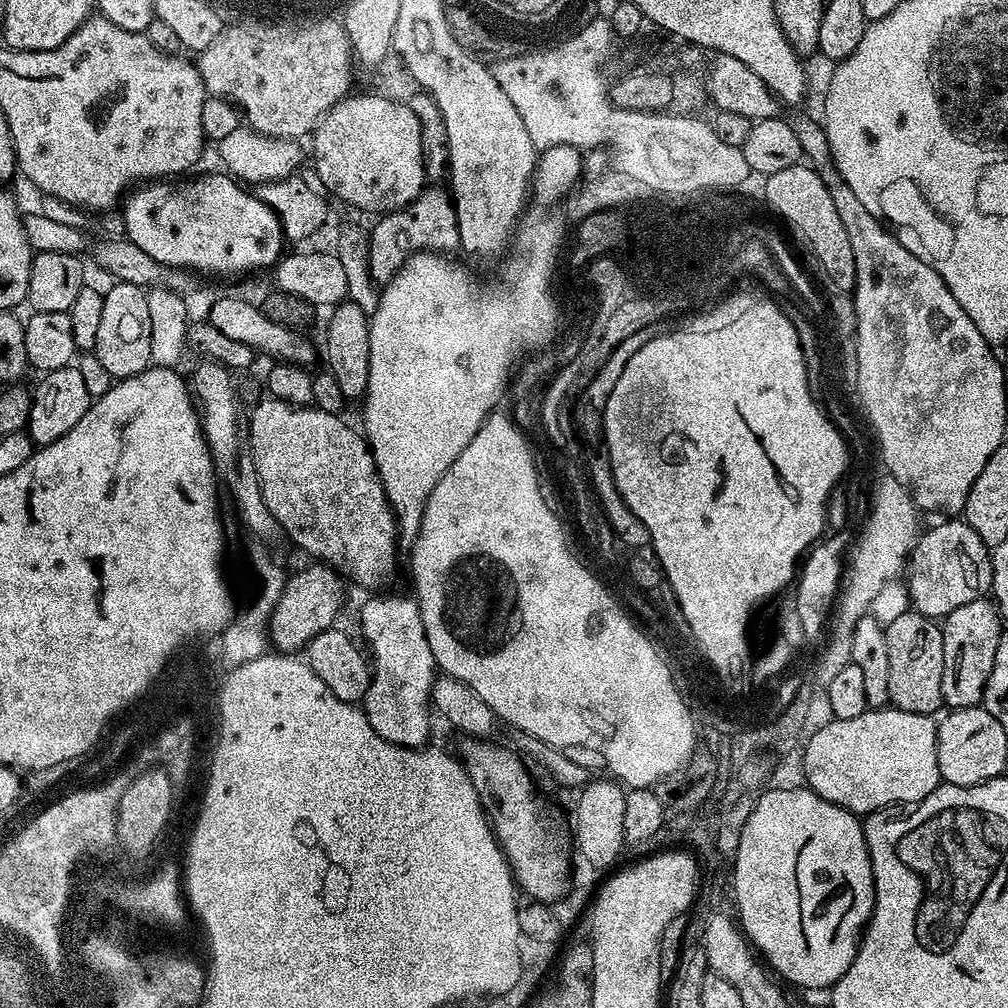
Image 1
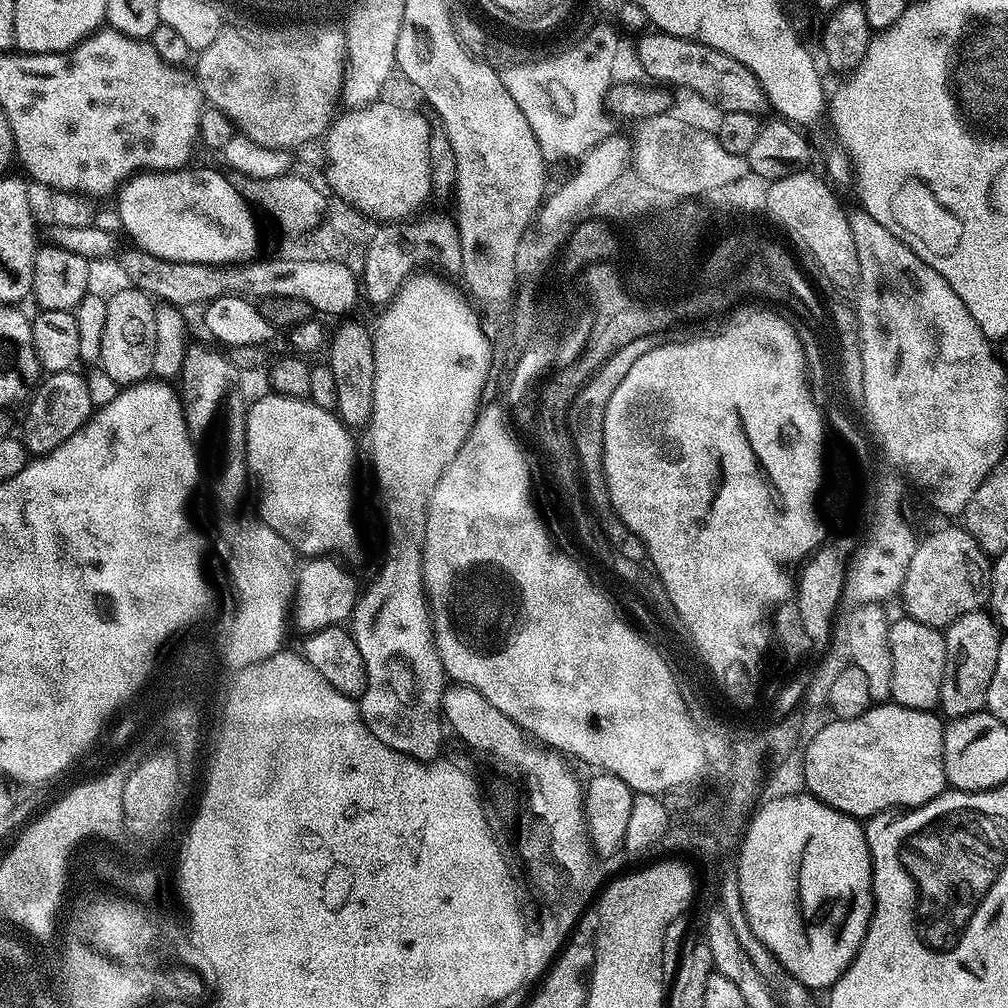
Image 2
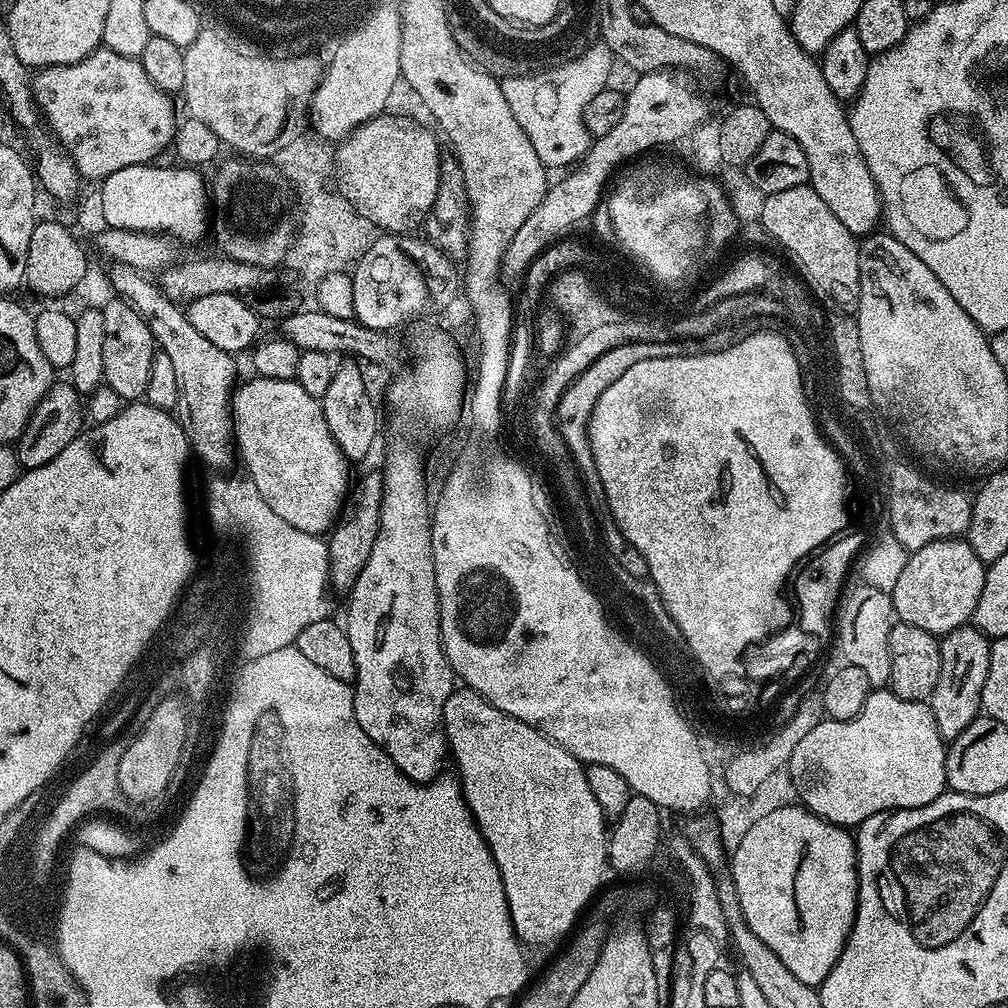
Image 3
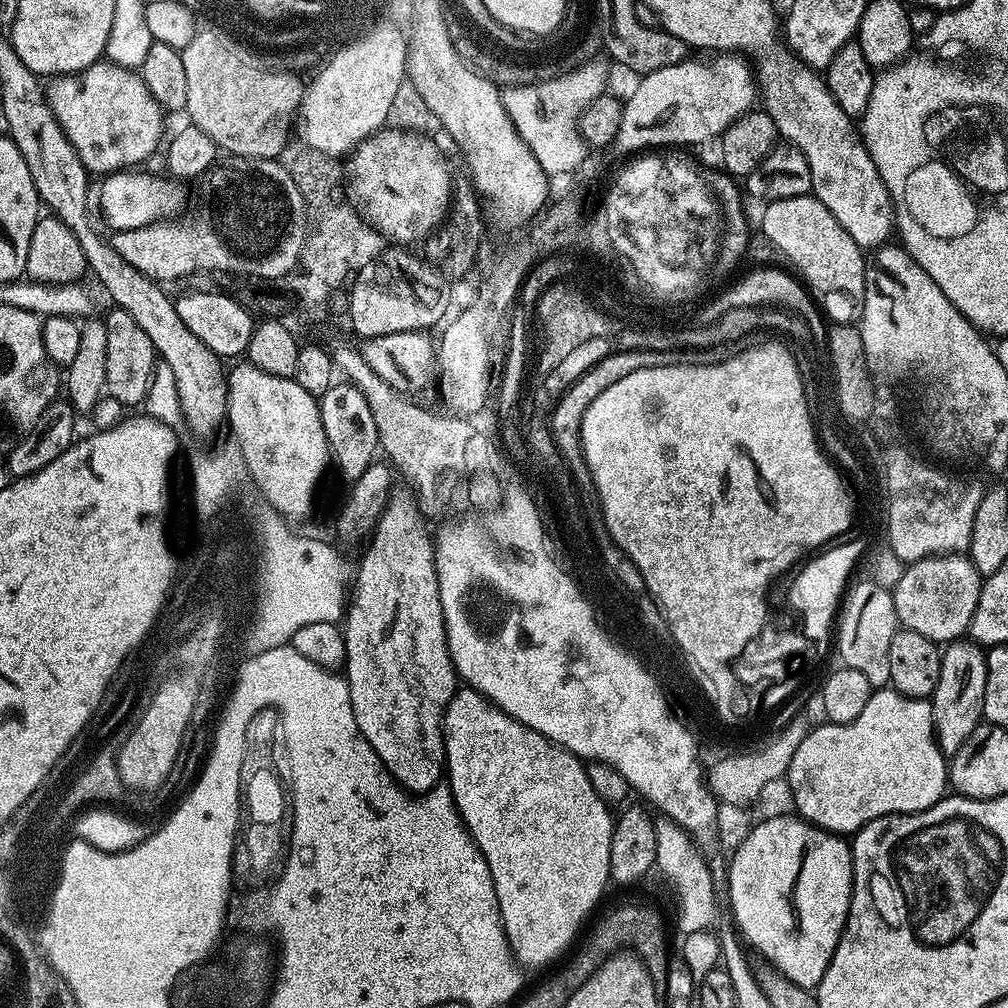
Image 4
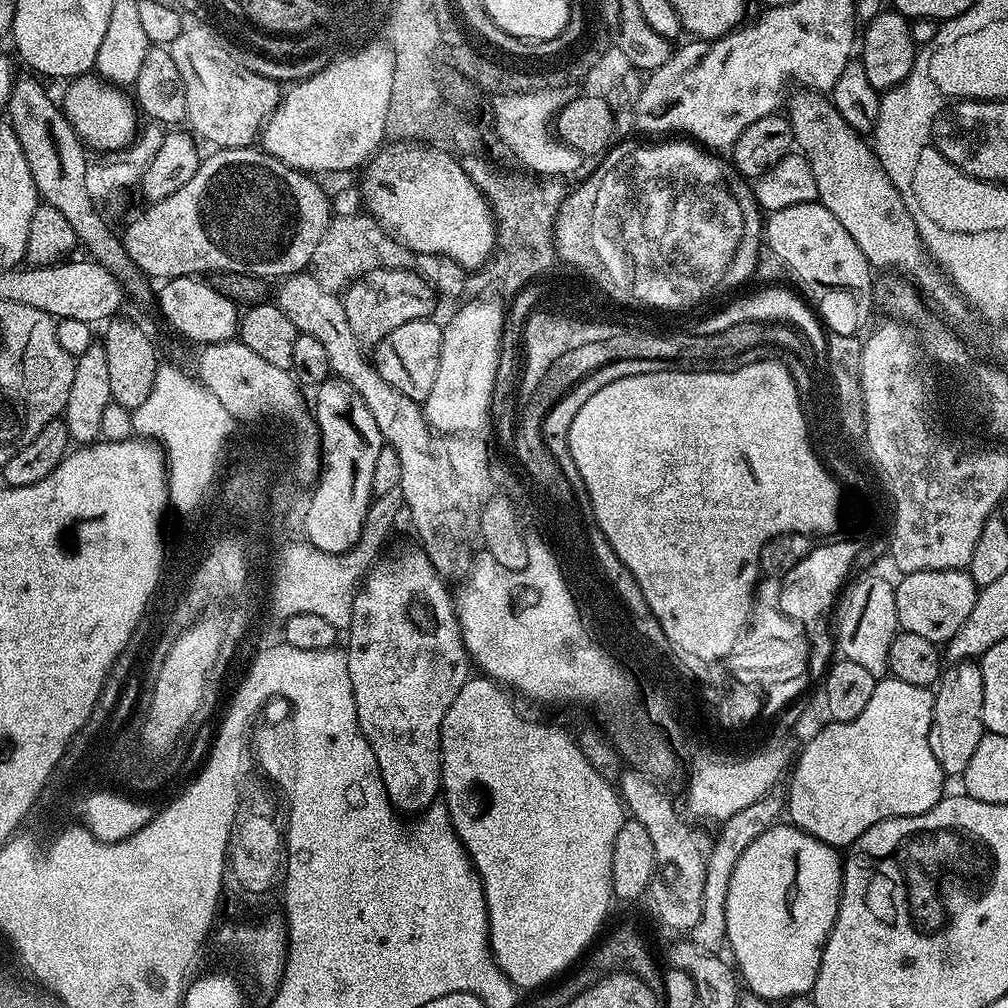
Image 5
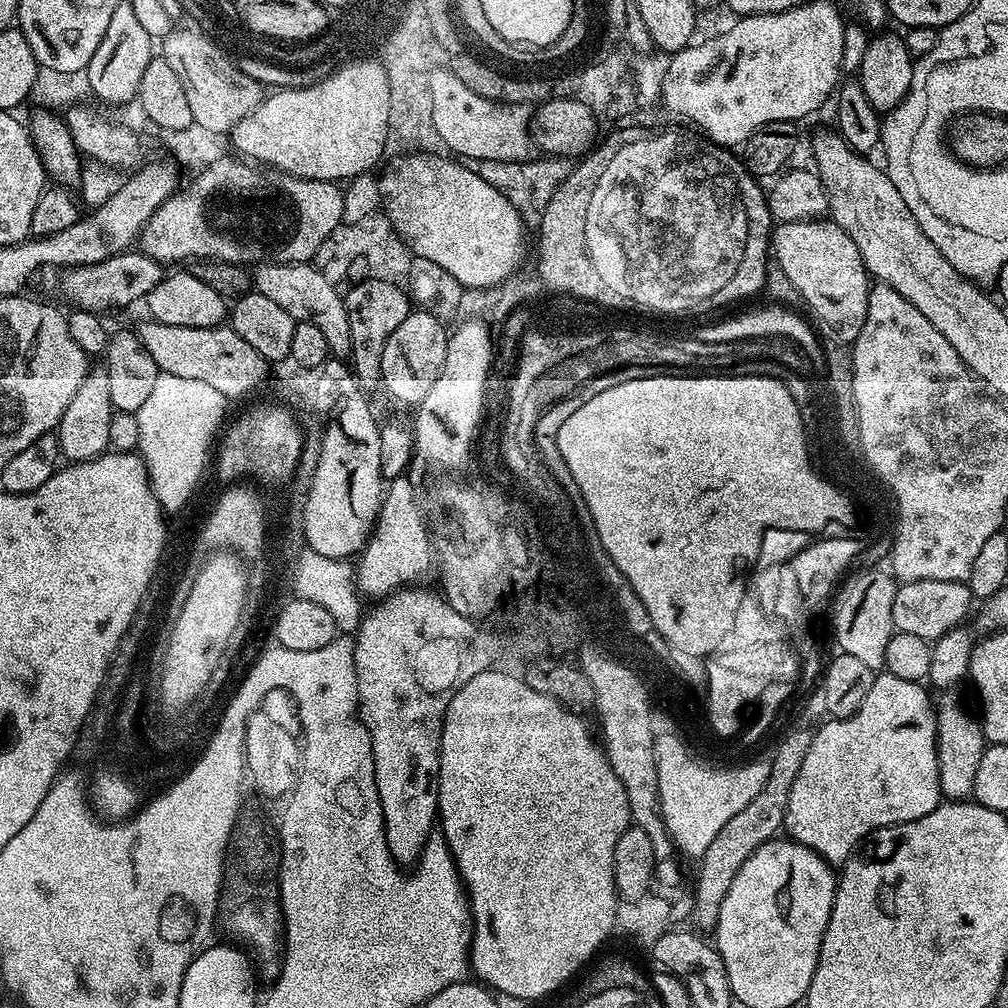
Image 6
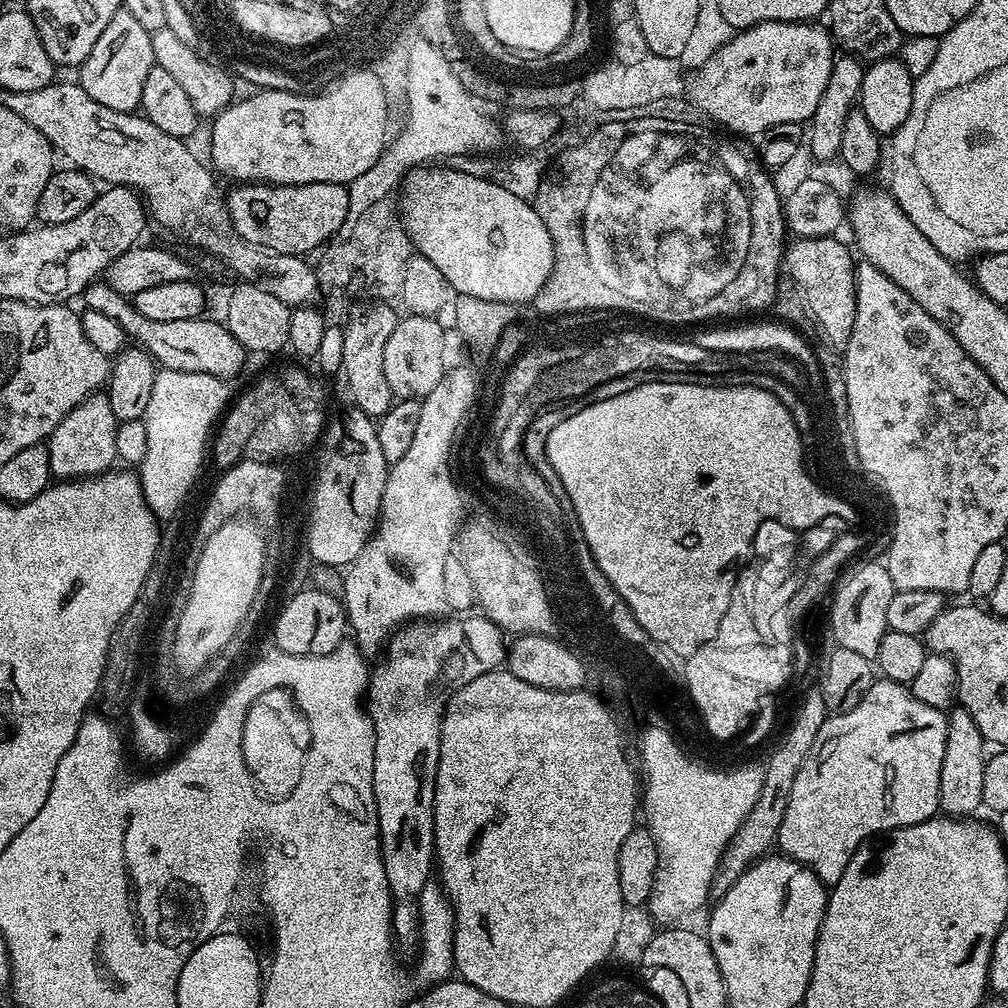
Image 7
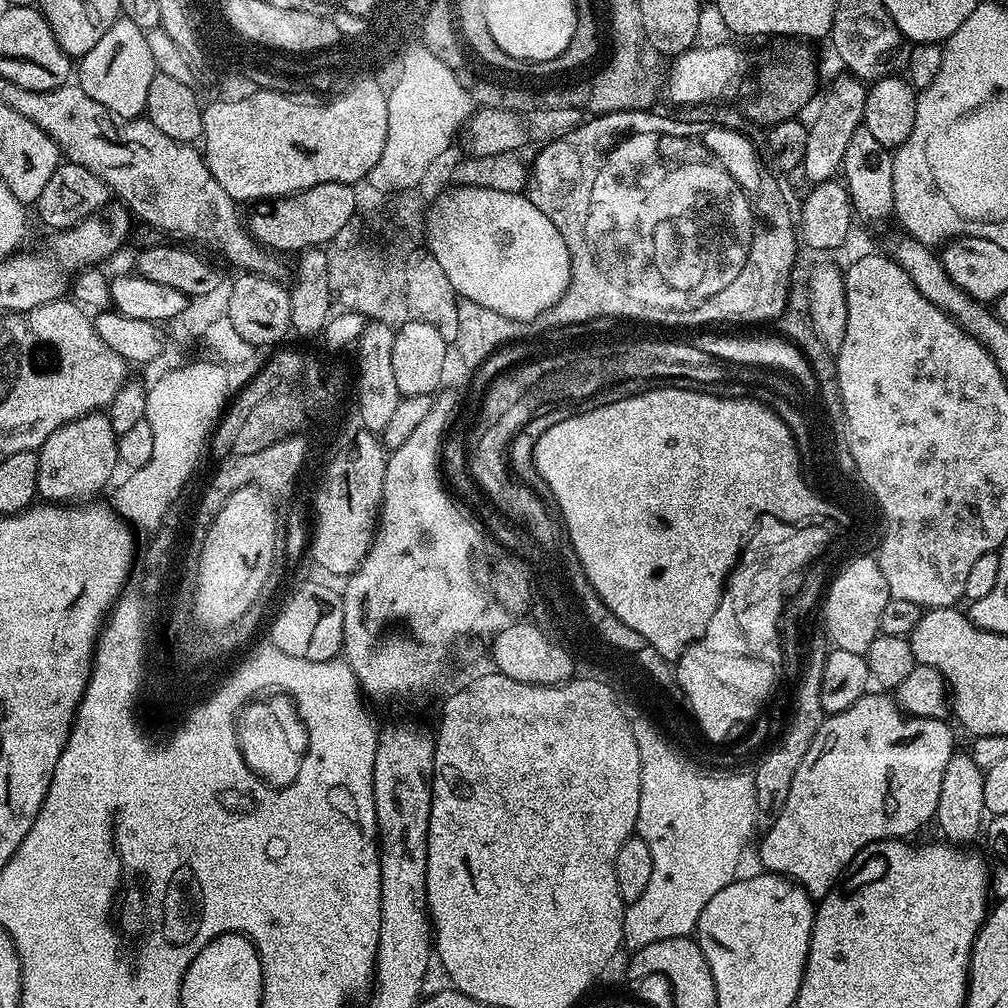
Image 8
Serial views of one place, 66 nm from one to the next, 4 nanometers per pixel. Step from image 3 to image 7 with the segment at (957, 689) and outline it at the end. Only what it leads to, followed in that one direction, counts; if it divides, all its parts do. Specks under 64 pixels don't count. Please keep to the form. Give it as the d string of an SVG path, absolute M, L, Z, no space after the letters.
M956 706L947 713L946 754L942 754L942 778L940 779L940 812L953 818L968 818L981 811L982 777L986 774L986 741L974 726L974 718L963 706Z

